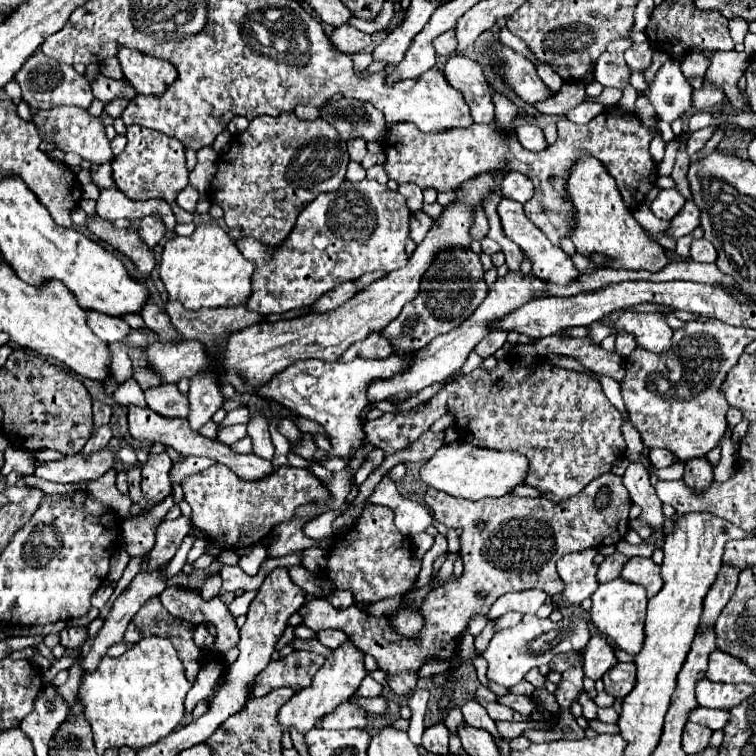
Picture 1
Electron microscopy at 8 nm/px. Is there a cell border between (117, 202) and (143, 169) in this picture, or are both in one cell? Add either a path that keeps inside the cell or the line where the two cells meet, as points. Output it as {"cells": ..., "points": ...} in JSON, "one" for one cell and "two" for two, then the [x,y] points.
{"cells":"two","points":[[115,186],[129,199],[135,201],[146,201],[154,198],[166,199],[175,214],[177,223]]}

